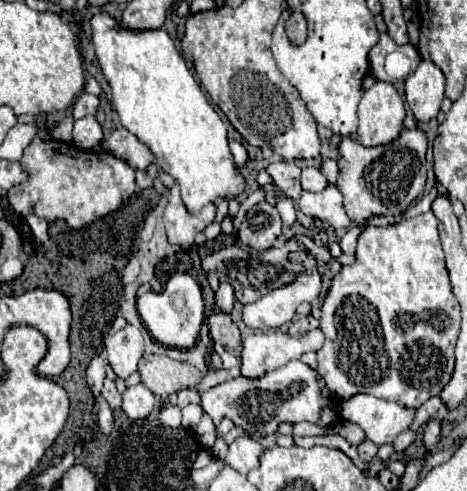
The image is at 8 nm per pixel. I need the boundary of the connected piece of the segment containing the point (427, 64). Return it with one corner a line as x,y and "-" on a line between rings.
422,60
406,78
406,104
418,122
428,122
438,116
444,100
444,86
446,78
442,70
430,60

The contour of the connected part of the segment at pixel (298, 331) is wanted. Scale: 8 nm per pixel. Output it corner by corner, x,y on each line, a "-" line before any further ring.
302,316
302,318
298,318
298,320
292,322
291,328
289,326
288,333
291,336
297,337
302,334
302,331
308,331
317,327
319,327
319,324
316,324
312,316

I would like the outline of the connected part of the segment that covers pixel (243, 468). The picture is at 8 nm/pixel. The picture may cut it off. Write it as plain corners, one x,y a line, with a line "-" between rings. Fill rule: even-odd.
242,436
242,438
236,438
236,440
230,444
230,450
228,450
224,462
226,462
228,466
232,466
234,470
246,474
248,470
252,470
252,468
258,466
258,456
260,456
262,450
264,450
264,448
262,448
258,442
254,442
254,440
248,438
248,436

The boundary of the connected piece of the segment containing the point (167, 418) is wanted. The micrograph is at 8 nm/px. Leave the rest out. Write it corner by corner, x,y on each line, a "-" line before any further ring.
172,406
172,408
164,408
164,410
156,410
160,412
160,424
158,426
170,426
170,428
178,428
180,426
180,408

